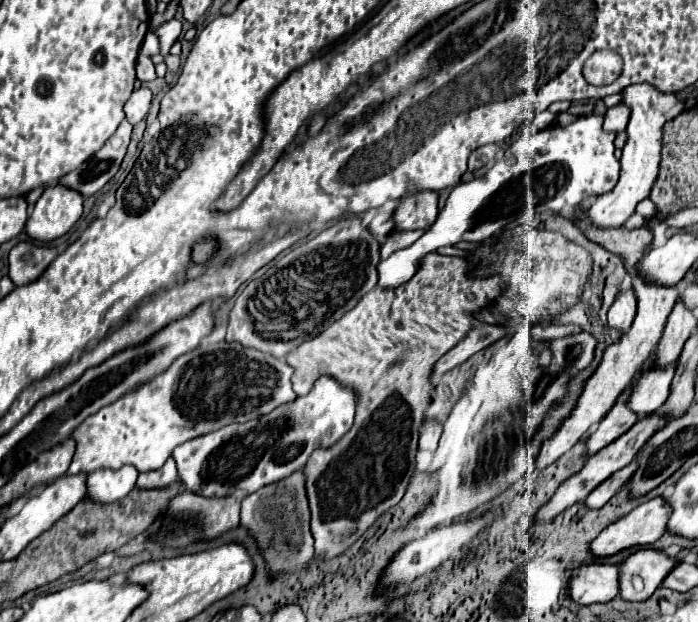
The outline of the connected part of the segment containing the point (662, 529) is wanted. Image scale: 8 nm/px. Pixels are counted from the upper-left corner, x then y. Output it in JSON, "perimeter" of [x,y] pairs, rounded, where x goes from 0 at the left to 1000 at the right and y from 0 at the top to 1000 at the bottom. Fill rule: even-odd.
{"perimeter":[[[946,796],[934,805],[926,805],[883,841],[871,844],[854,863],[845,883],[851,892],[868,895],[908,876],[931,876],[954,857],[960,825],[963,818],[954,799]]]}

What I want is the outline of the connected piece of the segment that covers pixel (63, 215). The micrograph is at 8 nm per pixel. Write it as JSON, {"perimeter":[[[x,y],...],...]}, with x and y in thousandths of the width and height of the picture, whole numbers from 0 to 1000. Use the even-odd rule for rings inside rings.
{"perimeter":[[[95,297],[69,301],[37,359],[37,375],[54,387],[74,387],[89,381],[117,346],[117,314]]]}

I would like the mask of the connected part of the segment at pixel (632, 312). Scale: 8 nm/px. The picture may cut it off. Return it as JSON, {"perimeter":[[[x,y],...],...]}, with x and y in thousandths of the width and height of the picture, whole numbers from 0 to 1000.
{"perimeter":[[[891,468],[871,500],[871,523],[885,532],[900,532],[911,510],[911,474],[908,468]]]}

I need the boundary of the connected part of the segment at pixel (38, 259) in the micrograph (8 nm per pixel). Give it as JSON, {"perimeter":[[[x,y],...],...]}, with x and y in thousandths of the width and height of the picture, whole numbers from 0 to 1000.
{"perimeter":[[[29,387],[14,404],[14,449],[20,458],[37,458],[60,442],[60,436],[80,416],[83,397],[46,394],[46,387]]]}

